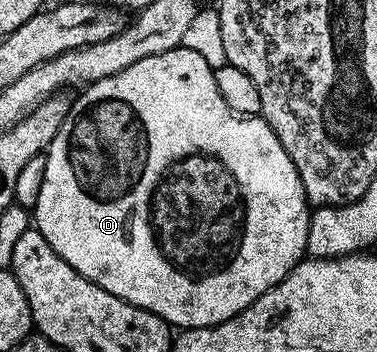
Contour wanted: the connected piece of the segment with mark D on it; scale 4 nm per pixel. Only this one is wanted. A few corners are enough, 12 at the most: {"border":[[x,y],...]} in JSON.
{"border":[[180,45],[74,96],[33,223],[172,328],[307,255],[301,177]]}

